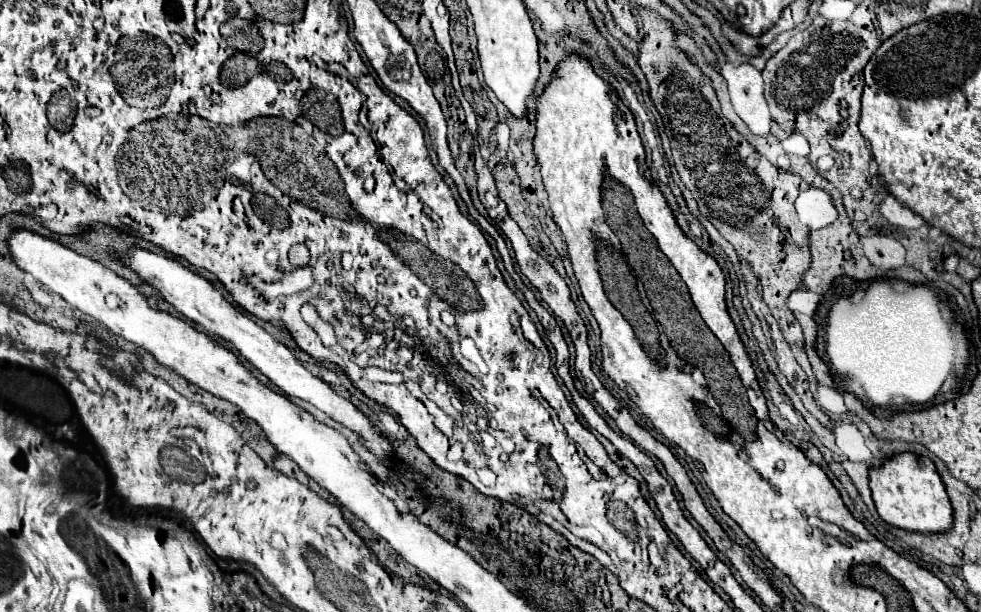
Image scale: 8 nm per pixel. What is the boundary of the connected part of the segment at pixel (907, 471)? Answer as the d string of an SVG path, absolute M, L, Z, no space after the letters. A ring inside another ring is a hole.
M898 453L886 457L878 467L870 467L870 489L878 515L894 525L918 533L940 533L952 527L952 505L944 483L928 457Z

